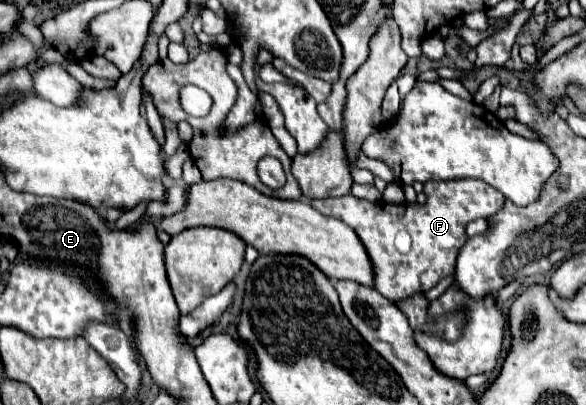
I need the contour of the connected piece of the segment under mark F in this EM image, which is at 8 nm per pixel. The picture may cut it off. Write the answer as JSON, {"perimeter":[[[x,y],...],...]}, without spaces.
{"perimeter":[[[460,178],[460,180],[448,180],[448,182],[426,182],[424,192],[428,202],[424,206],[420,204],[386,204],[386,202],[366,202],[358,200],[350,194],[340,198],[314,198],[310,204],[324,216],[332,216],[348,224],[360,238],[362,246],[368,252],[368,258],[372,262],[372,274],[374,274],[374,288],[386,296],[392,302],[398,302],[406,296],[412,296],[414,292],[428,292],[432,286],[436,286],[444,276],[452,274],[456,268],[456,256],[460,248],[466,244],[468,236],[464,232],[464,224],[472,222],[476,218],[488,218],[498,212],[504,204],[504,196],[490,188],[488,184],[482,184],[482,180],[474,178]]]}

